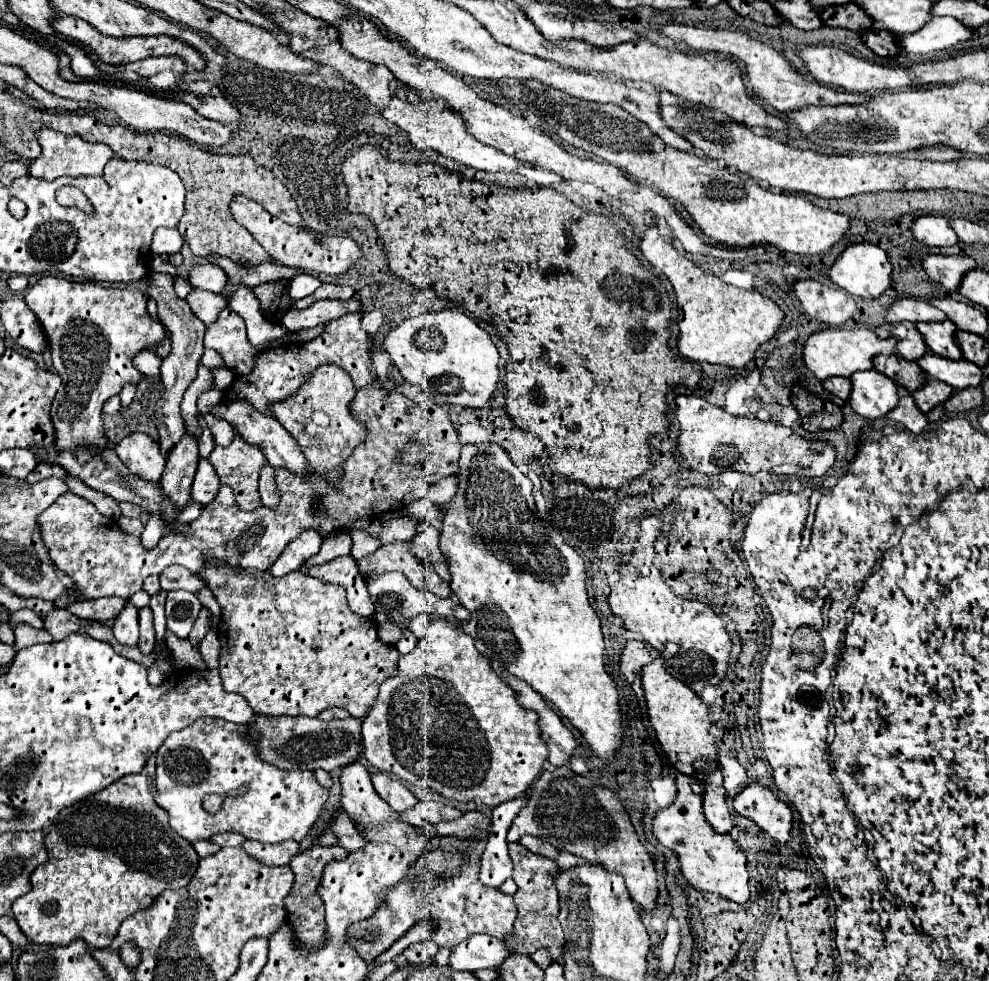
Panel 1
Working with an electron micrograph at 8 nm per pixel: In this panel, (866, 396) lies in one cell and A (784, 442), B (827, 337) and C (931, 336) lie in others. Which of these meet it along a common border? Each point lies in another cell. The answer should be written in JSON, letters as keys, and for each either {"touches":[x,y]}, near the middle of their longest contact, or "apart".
{"A":"apart","B":{"touches":[860,371]},"C":"apart"}

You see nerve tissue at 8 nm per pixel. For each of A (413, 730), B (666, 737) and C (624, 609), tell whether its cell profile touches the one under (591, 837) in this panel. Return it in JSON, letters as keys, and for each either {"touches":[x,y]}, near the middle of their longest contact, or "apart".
{"A":{"touches":[534,781]},"B":"apart","C":"apart"}

